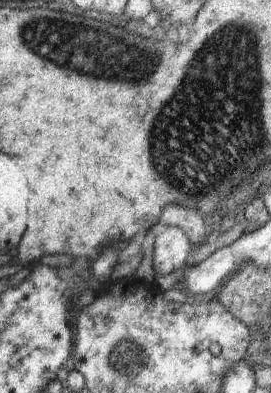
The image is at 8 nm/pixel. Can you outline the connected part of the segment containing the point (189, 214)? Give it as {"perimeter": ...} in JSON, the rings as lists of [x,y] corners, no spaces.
{"perimeter":[[[175,204],[169,205],[169,207],[165,207],[159,222],[165,226],[182,227],[192,239],[194,247],[208,241],[205,238],[203,214],[198,209],[193,209],[193,207],[181,207],[181,205]]]}

